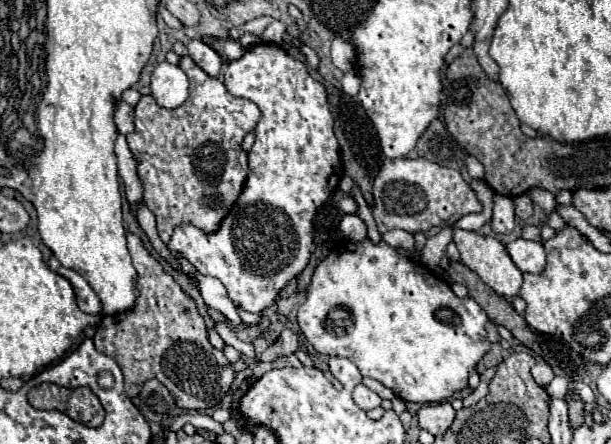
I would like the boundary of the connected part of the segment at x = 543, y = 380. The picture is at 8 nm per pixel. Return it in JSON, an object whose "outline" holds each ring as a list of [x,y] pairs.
{"outline":[[[537,362],[532,367],[531,374],[540,387],[546,387],[550,383],[550,379],[555,376],[552,367],[549,367],[545,362]]]}

